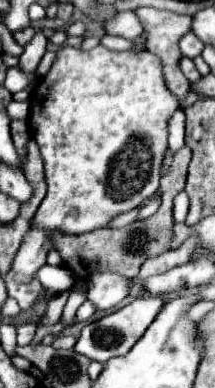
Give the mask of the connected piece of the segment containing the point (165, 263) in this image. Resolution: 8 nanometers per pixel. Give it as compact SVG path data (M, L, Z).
M190 237L188 243L182 243L180 249L176 251L164 251L162 255L158 257L152 257L152 259L146 259L144 265L140 267L140 273L138 273L138 279L146 279L146 277L152 277L152 275L158 275L158 273L164 273L180 263L186 263L190 259L190 251L194 249L196 245L196 237Z

